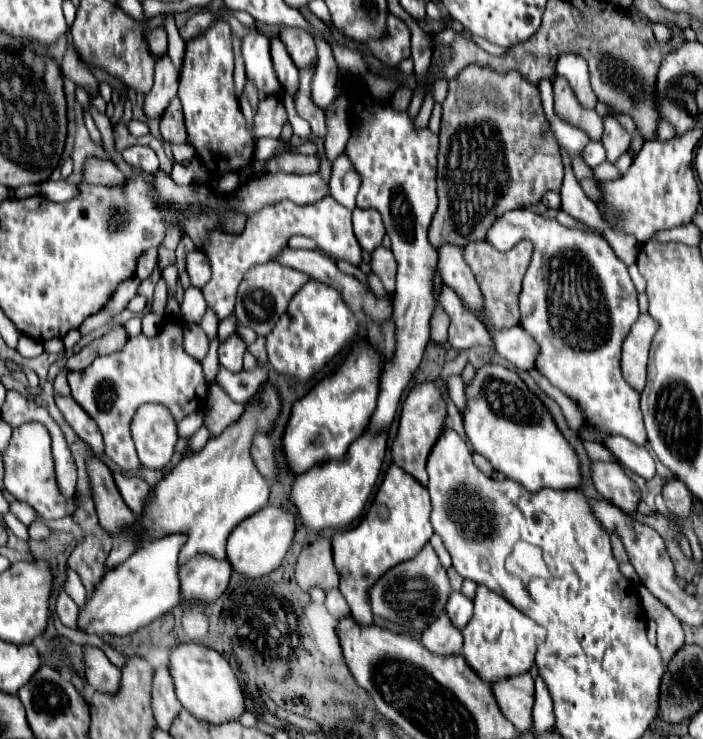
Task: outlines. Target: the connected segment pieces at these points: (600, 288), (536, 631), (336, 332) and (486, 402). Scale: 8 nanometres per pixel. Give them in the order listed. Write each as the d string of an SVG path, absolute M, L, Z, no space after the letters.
M526 208L506 212L486 234L486 242L502 252L520 240L530 240L540 256L540 262L532 256L520 292L520 328L538 344L536 370L580 406L588 426L646 446L640 392L624 380L620 370L622 342L640 316L628 266L604 238L566 228Z
M478 586L476 598L474 598L474 616L462 630L464 634L464 658L476 670L476 674L484 682L496 682L508 676L524 674L532 668L538 646L544 642L544 628L536 624L530 616L514 608L508 600L504 600L500 594L492 592L486 586Z
M310 280L290 300L284 316L276 322L274 330L266 336L266 352L270 366L278 374L298 378L300 382L312 380L342 348L350 346L358 334L360 322L336 288Z
M486 364L476 370L472 382L464 386L464 392L464 432L474 452L482 454L494 470L516 480L528 492L538 492L540 488L566 490L580 484L578 458L574 450L556 428L540 398L528 390L514 370L500 364Z

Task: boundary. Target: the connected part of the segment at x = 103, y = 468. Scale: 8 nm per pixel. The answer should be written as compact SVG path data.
M96 456L86 458L86 472L92 484L92 500L100 518L100 526L110 532L118 534L120 528L134 524L136 516L128 510L124 504L114 480L110 468Z

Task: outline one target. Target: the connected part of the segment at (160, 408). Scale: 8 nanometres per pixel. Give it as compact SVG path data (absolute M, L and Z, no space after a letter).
M142 404L130 424L140 462L146 468L164 468L176 448L178 428L164 404Z

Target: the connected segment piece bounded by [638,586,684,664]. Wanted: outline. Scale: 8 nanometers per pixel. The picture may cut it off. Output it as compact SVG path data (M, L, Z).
M644 586L638 588L638 596L644 604L644 610L648 612L648 616L652 620L656 620L658 624L658 650L662 654L664 664L668 664L676 652L684 646L684 632L682 632L682 624L680 620L676 620L676 616L660 602L656 600L656 596L652 596Z

